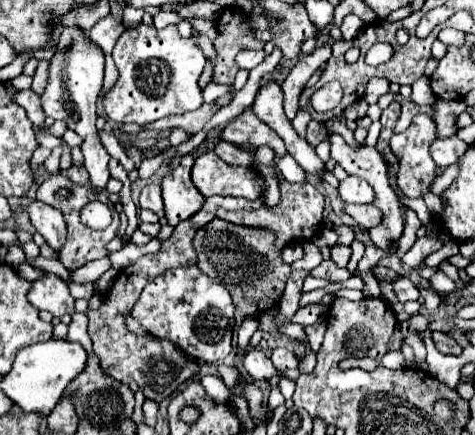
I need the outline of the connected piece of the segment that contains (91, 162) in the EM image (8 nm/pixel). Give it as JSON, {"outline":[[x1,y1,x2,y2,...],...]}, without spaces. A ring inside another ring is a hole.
{"outline":[[65,26,53,48,53,58,49,60,49,82,45,86,45,92,41,94,45,114,67,122,67,128,75,130,85,140,83,166,87,168,91,182,97,188,103,188,109,180,109,168,107,168,109,154,103,148,95,128,97,100,103,88,103,66,105,66,105,54,99,48,99,44,95,44,79,26]]}

